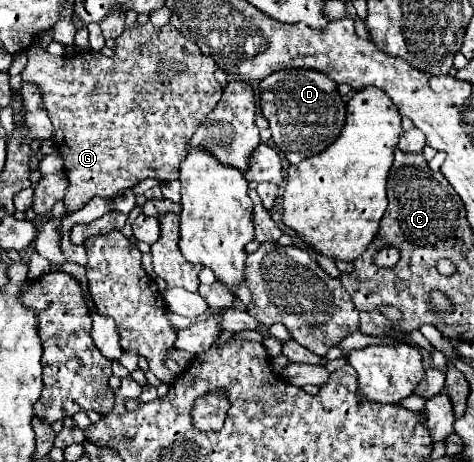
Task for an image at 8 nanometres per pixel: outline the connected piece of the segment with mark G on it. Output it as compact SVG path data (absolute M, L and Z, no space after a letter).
M150 21L146 25L134 23L124 28L116 42L127 43L128 49L116 45L114 57L104 57L90 49L70 57L54 57L36 43L26 49L28 63L22 69L22 81L36 85L42 93L44 107L54 125L54 143L64 159L64 171L68 177L68 189L62 199L66 211L60 217L50 217L38 229L34 241L36 251L52 265L56 265L58 271L62 271L60 267L66 263L60 251L62 219L80 211L94 197L114 201L118 193L134 187L144 179L178 179L178 163L188 153L188 139L194 135L202 119L218 105L222 95L222 87L214 77L214 59L204 55L196 43L184 39L182 33L172 25L154 27Z

